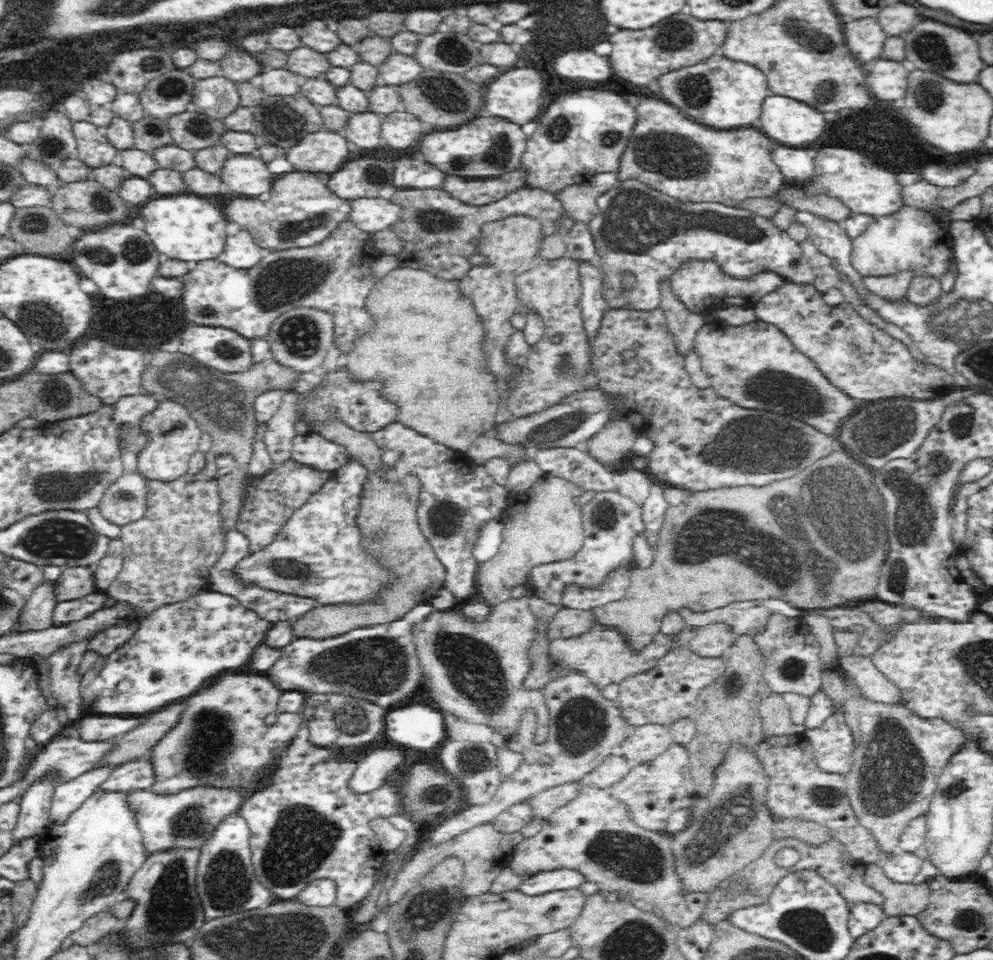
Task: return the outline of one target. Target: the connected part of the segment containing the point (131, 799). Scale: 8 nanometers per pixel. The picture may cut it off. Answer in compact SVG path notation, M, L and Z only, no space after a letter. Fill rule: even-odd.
M200 787L172 796L158 796L148 790L134 791L126 794L124 801L128 811L134 815L144 853L149 857L184 849L200 851L212 840L220 824L238 814L244 800L240 791Z

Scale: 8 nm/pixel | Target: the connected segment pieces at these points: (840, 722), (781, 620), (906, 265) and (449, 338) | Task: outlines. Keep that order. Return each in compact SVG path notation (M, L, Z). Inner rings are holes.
M836 711L828 716L820 726L808 728L804 736L812 743L818 766L822 770L845 776L852 770L855 763L855 739L842 712Z
M771 614L764 630L753 635L756 646L767 660L764 667L764 681L770 693L796 693L810 700L823 692L822 677L826 670L822 669L819 657L820 645L809 627L801 618L786 617L781 614Z
M906 205L899 213L893 214L887 217L873 217L871 223L868 225L866 231L864 231L858 238L853 239L853 249L852 249L852 264L855 270L864 277L882 277L896 274L896 272L901 272L907 269L916 269L918 271L918 276L934 276L934 278L940 278L942 275L948 272L949 263L953 261L954 253L953 249L950 247L948 242L949 236L949 226L942 222L940 218L932 217L930 213L924 210L918 210Z
M406 266L391 270L368 296L367 307L374 315L375 331L358 339L340 362L349 384L374 383L378 396L396 407L394 422L456 452L465 453L474 441L496 427L495 415L501 399L492 374L486 370L482 350L484 330L470 299L462 297L457 282L439 280L429 272Z

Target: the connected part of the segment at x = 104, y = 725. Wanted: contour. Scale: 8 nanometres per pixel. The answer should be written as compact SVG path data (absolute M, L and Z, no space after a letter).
M88 716L74 722L78 739L82 742L106 742L112 741L126 732L132 731L142 719Z

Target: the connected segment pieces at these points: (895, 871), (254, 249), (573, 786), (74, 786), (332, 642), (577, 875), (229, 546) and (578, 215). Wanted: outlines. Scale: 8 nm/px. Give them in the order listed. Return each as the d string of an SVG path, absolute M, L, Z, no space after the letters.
M896 852L887 859L882 859L878 864L885 875L897 883L914 882L916 874L924 864L924 856L911 852Z
M241 230L234 236L228 236L225 251L218 260L232 268L251 269L269 254L270 251L258 245L250 232Z
M567 782L560 786L552 786L532 798L528 798L528 802L532 806L532 816L537 819L547 819L556 808L564 806L577 796L581 785L578 782Z
M106 767L103 769L92 769L80 776L77 776L75 779L70 779L68 782L63 782L55 786L55 791L53 794L52 808L50 813L50 820L52 825L61 825L64 824L72 816L72 813L75 813L83 804L97 792L98 784L102 784L108 776L108 772L112 768Z
M428 604L416 606L404 618L390 624L356 629L327 639L294 639L283 647L280 660L263 675L280 690L307 696L338 695L362 699L388 708L414 694L422 679L421 664L415 650L414 628L419 620L432 614Z
M560 868L552 871L540 871L528 877L528 880L525 880L519 889L524 894L536 896L555 890L576 889L578 886L586 884L586 881L586 875L583 872Z
M232 530L227 534L226 550L216 566L211 570L209 591L226 594L239 600L246 608L257 612L262 618L269 620L271 623L278 621L297 620L309 610L316 608L316 603L310 598L299 598L298 596L289 596L282 592L275 592L264 589L250 580L241 577L237 572L237 566L241 560L250 556L253 552L250 550L250 541L248 537L239 530Z
M587 182L564 186L556 193L565 216L572 223L575 221L590 222L598 210L598 194Z

